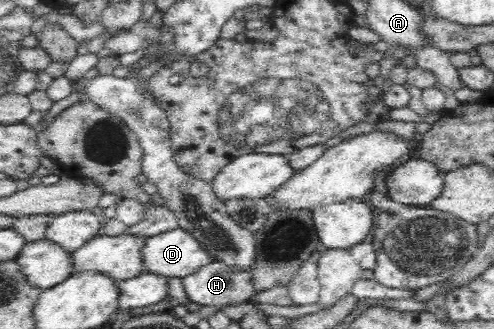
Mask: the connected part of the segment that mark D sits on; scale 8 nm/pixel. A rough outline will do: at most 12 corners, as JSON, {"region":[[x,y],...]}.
{"region":[[180,227],[147,238],[144,273],[182,279],[215,261]]}

